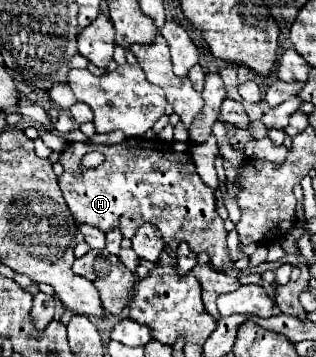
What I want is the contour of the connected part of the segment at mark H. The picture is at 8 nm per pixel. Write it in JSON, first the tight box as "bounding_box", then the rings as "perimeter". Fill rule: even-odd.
{"bounding_box":[58,140,234,268],"perimeter":[[[126,140],[122,144],[102,146],[106,160],[98,168],[88,170],[80,166],[80,158],[88,152],[90,144],[68,144],[60,158],[64,174],[58,182],[78,224],[90,224],[102,232],[120,228],[124,238],[132,238],[144,222],[150,222],[160,230],[164,242],[172,250],[176,250],[180,242],[188,242],[194,252],[208,252],[214,268],[234,266],[226,244],[228,232],[216,210],[214,190],[202,182],[192,158],[180,162],[182,156],[166,146]]]}

